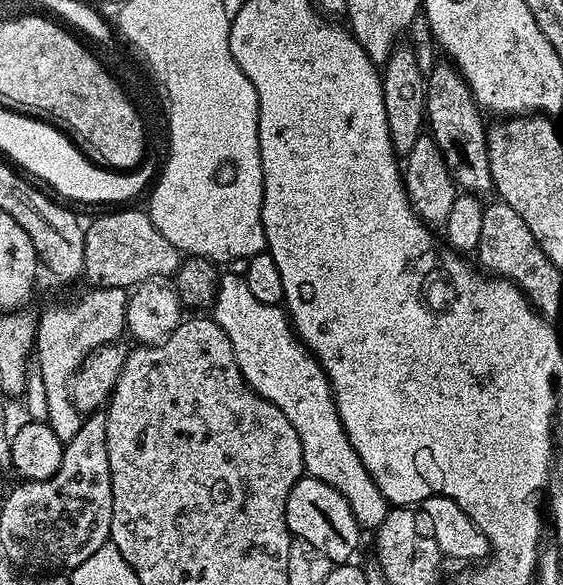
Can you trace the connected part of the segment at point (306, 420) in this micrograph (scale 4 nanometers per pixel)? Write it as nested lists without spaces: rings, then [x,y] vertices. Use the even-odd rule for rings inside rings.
[[[239,272],[219,274],[216,282],[216,299],[210,306],[210,316],[213,321],[226,331],[226,339],[230,339],[230,347],[234,347],[234,359],[242,371],[244,381],[262,399],[274,403],[290,419],[290,427],[298,431],[298,439],[302,443],[302,459],[304,460],[304,472],[314,479],[322,479],[322,483],[330,483],[346,503],[350,503],[350,511],[354,519],[359,523],[361,530],[375,531],[390,510],[386,495],[374,483],[374,479],[366,471],[362,459],[358,459],[358,453],[350,443],[346,435],[346,427],[338,415],[338,407],[334,403],[332,388],[328,382],[328,376],[324,374],[324,368],[316,362],[312,352],[301,343],[296,332],[292,329],[292,323],[288,314],[280,305],[261,303],[250,287],[246,287],[243,276]]]

